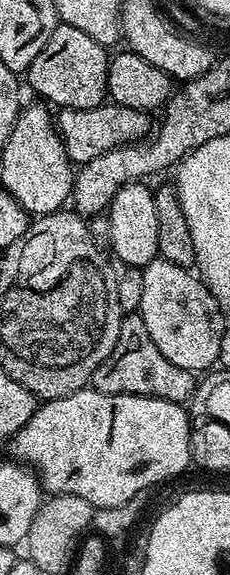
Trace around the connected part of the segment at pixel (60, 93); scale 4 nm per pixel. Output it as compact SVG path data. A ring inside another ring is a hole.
M59 24L48 36L48 44L40 48L36 60L24 71L24 78L51 107L64 110L80 108L96 108L107 101L106 80L110 58L107 47L101 46L92 36L80 32L80 28L72 28Z

